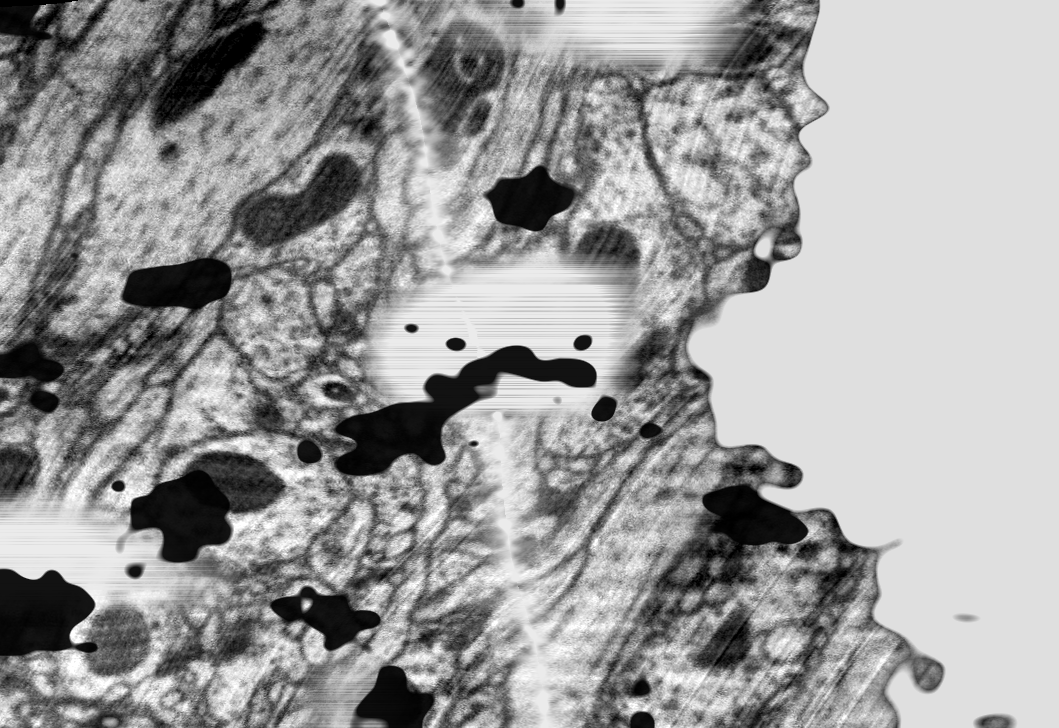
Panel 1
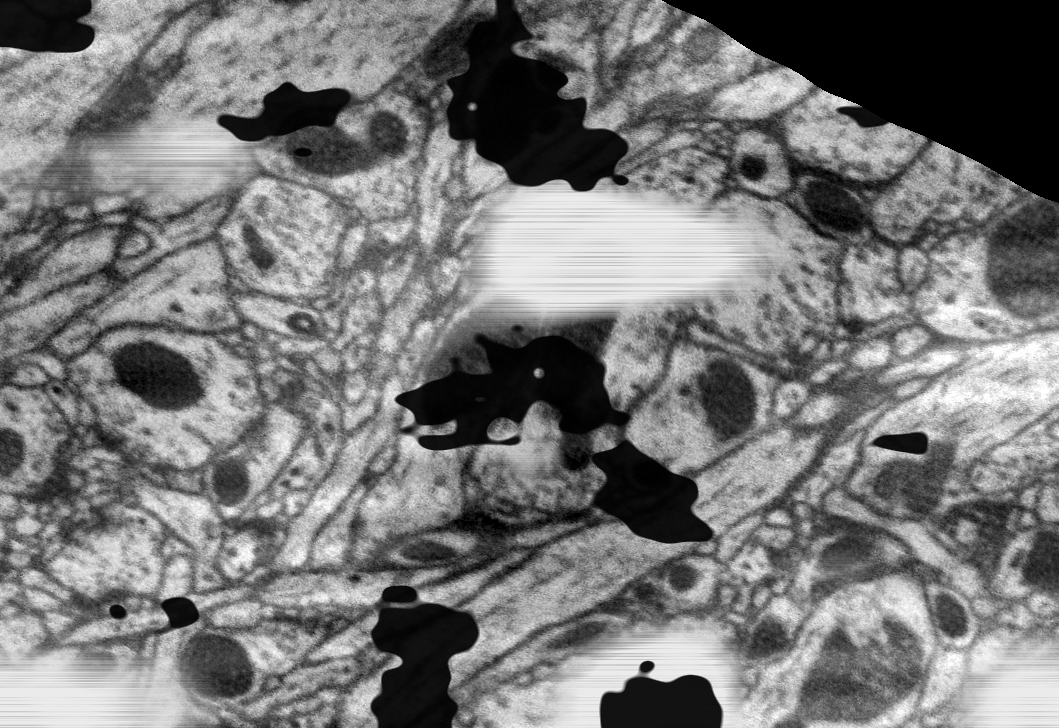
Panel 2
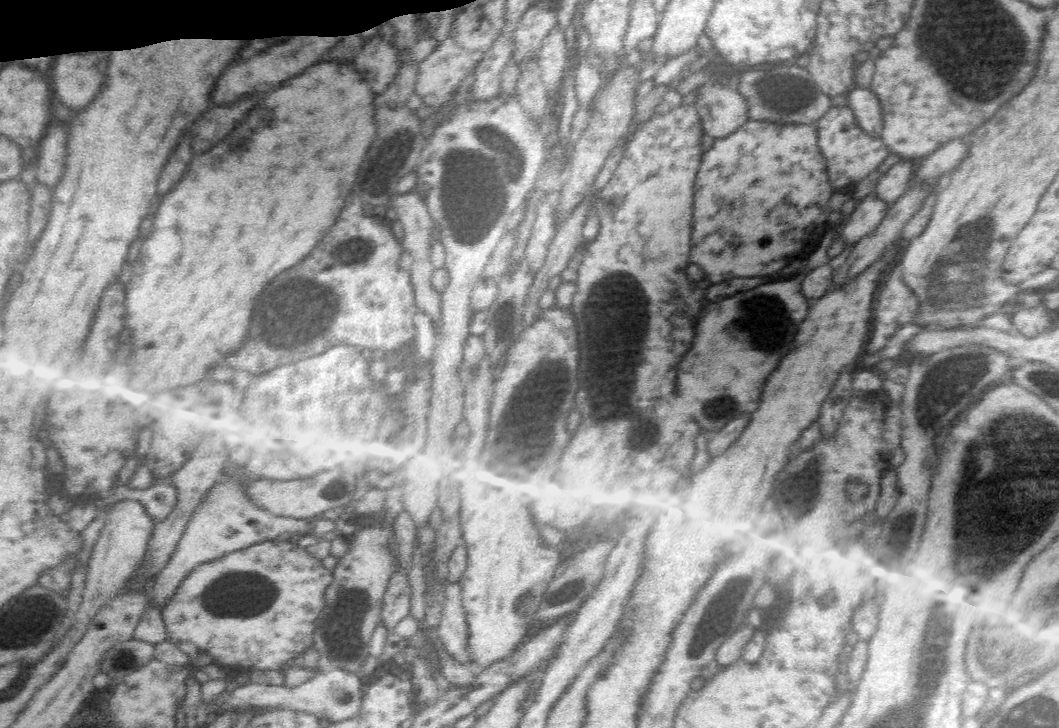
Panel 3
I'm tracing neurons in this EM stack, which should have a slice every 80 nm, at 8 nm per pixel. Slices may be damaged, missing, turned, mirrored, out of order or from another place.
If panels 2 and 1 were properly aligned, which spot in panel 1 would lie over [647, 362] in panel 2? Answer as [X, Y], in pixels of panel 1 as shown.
[683, 301]

